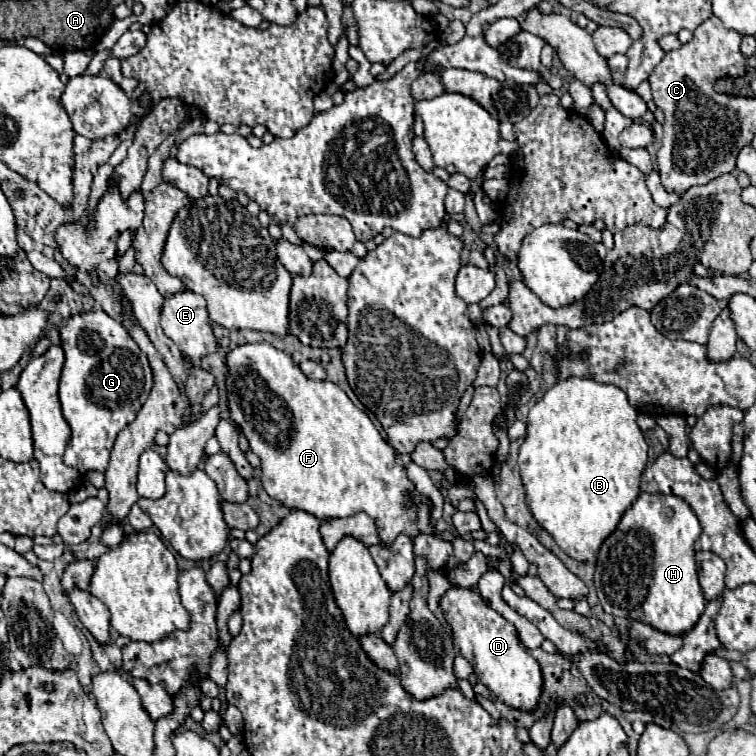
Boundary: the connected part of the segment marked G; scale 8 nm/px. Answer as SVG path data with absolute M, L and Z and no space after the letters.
M105 311L75 313L65 321L65 325L61 325L59 333L61 333L61 347L65 351L65 365L59 379L59 401L63 417L71 427L71 439L65 447L63 461L67 467L77 469L79 473L87 471L105 473L117 433L135 419L137 411L143 407L145 399L149 397L149 391L153 387L153 373L147 357L145 357L145 367L141 365L141 349L131 339L127 329L119 321L109 317Z

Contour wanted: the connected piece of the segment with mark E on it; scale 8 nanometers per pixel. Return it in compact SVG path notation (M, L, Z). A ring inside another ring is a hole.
M183 291L173 297L165 299L165 305L161 309L161 327L165 335L185 353L191 361L199 361L205 355L215 353L217 341L213 335L213 325L209 323L209 313L207 313L207 303L201 295L193 291Z

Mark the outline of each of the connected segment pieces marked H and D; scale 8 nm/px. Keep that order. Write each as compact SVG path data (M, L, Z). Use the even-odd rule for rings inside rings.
M641 493L637 501L627 509L617 529L605 539L597 555L595 567L595 587L599 601L605 613L621 617L621 611L633 621L647 623L661 633L669 635L685 635L695 627L703 609L705 597L697 581L697 565L695 565L695 541L701 535L701 525L693 509L675 495L661 493Z
M451 587L441 599L441 609L447 623L453 627L455 645L473 665L475 675L491 691L491 695L513 709L535 711L543 693L543 675L539 663L529 655L527 647L521 645L515 625L505 621L497 611L489 609L489 605L473 589Z

